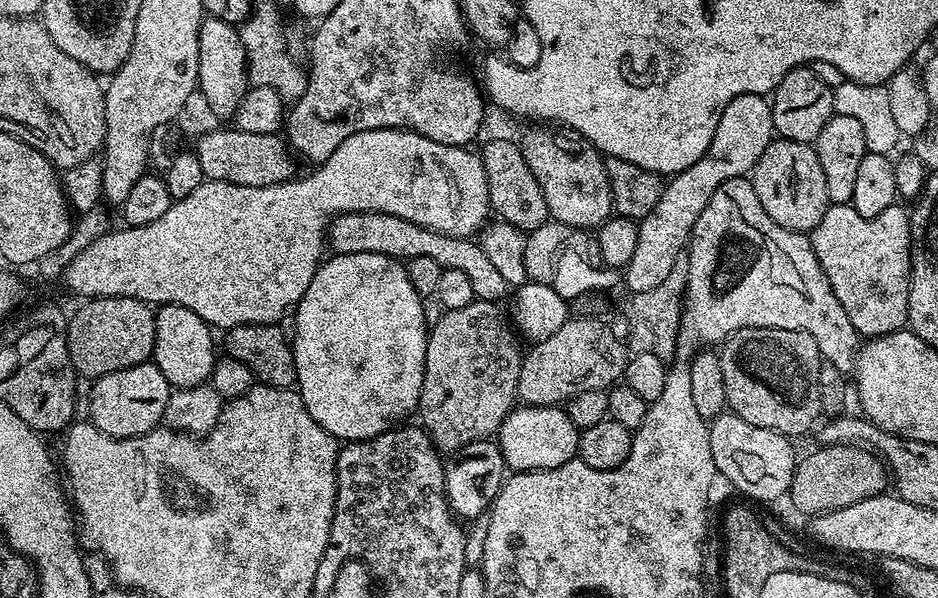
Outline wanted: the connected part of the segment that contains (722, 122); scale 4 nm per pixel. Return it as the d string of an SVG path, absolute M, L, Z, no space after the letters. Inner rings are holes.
M742 94L734 98L722 110L718 118L718 126L714 130L714 138L710 138L710 146L694 166L676 173L665 183L662 194L658 198L658 206L646 214L644 220L639 221L638 247L634 250L634 258L630 258L628 267L623 273L622 280L628 283L629 293L641 292L642 290L654 290L654 286L662 286L673 279L672 271L676 268L676 263L681 263L685 255L688 241L692 238L694 222L698 222L698 214L706 210L706 202L714 198L714 190L722 186L722 182L730 182L730 178L739 176L747 177L752 171L752 167L762 158L762 153L766 151L766 146L770 146L774 139L774 129L772 127L772 105L764 96L758 94Z

